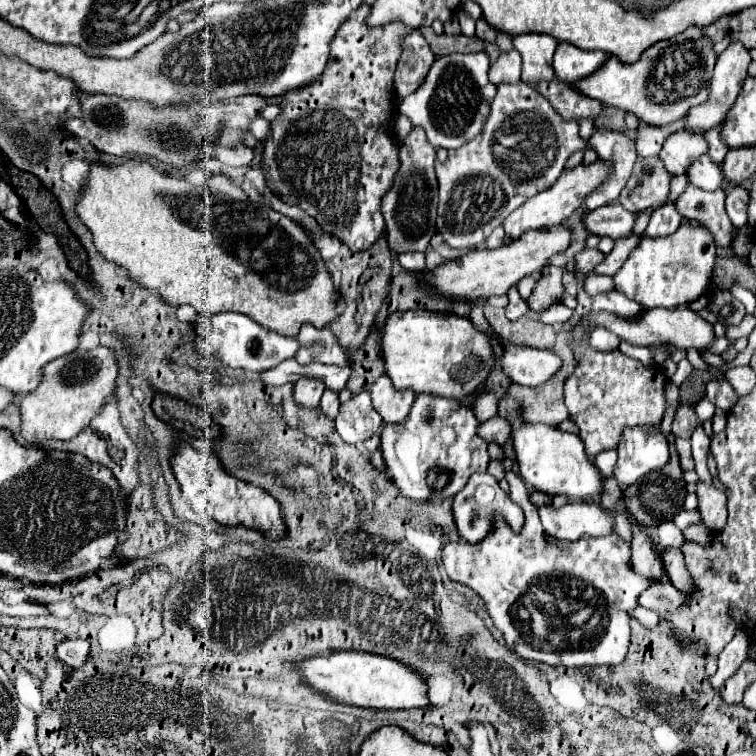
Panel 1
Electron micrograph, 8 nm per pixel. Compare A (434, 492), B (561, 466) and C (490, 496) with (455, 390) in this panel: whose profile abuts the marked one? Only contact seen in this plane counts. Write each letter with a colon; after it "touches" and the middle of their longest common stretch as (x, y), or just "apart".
A: touches (438, 395)
B: apart
C: apart

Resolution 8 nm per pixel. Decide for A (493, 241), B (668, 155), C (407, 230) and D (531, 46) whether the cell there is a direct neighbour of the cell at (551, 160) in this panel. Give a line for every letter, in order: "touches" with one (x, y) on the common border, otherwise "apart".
A: touches (491, 231)
B: apart
C: touches (437, 196)
D: touches (527, 84)

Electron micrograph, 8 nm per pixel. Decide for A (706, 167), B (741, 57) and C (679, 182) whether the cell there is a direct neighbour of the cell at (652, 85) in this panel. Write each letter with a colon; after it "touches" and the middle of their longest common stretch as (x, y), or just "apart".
A: apart
B: touches (708, 88)
C: apart

